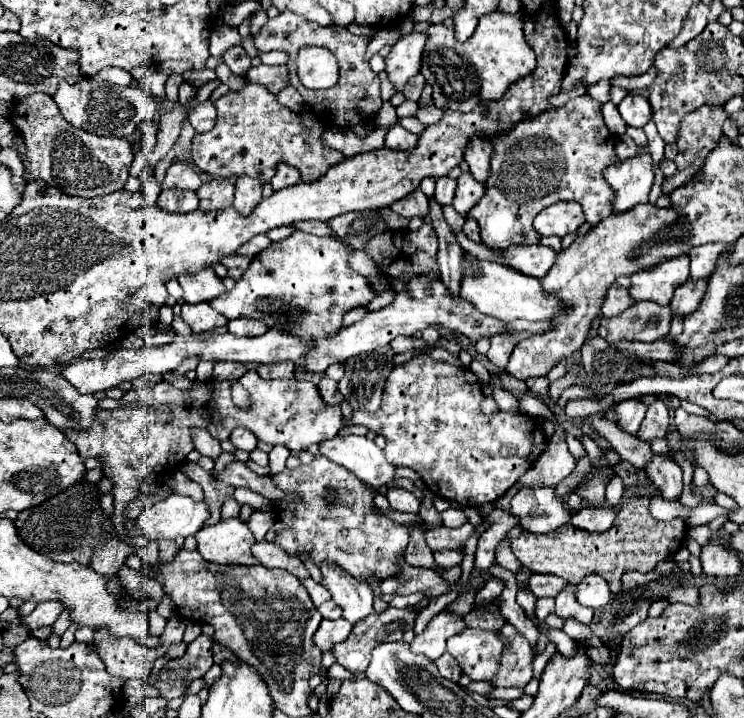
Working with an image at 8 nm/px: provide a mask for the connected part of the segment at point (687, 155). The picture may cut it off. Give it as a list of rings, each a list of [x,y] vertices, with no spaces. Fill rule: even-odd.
[[[704,104],[696,112],[690,112],[688,116],[682,118],[680,128],[678,128],[678,136],[676,136],[678,156],[674,160],[676,166],[678,166],[678,172],[672,174],[672,176],[668,176],[668,178],[664,178],[664,184],[662,184],[662,192],[664,194],[670,194],[674,188],[686,184],[690,180],[690,176],[694,176],[702,168],[704,158],[708,156],[708,152],[720,140],[720,128],[722,128],[722,124],[724,124],[726,118],[728,118],[728,114],[724,112],[724,106],[710,106],[710,104]]]

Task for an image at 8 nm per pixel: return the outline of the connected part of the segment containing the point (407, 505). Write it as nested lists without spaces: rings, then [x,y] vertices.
[[[396,486],[388,488],[386,500],[388,500],[392,510],[400,510],[400,512],[414,512],[416,514],[420,508],[420,500],[412,492],[396,488]]]

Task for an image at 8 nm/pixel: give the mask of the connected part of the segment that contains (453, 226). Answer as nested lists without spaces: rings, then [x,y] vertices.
[[[445,205],[442,206],[443,215],[450,226],[450,229],[456,233],[462,230],[465,218],[463,218],[454,208],[452,205]]]

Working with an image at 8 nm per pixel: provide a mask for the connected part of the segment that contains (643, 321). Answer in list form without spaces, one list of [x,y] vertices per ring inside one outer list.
[[[636,302],[616,318],[602,318],[598,336],[610,344],[618,340],[654,342],[668,336],[672,316],[674,312],[670,306],[660,306],[656,302]]]

